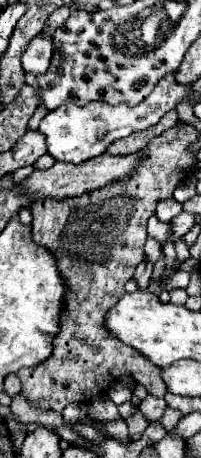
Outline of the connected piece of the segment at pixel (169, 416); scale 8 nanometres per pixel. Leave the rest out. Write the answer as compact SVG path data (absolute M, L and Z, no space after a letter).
M166 408L166 412L162 414L162 418L158 420L158 424L164 426L166 432L170 432L174 428L174 424L178 424L178 420L182 418L182 412L180 410L174 410L174 408Z

